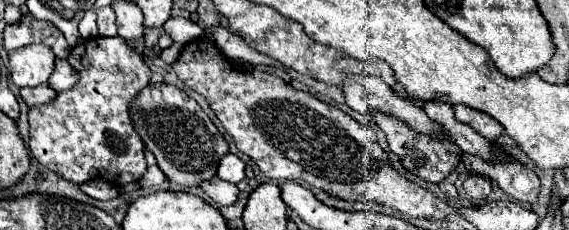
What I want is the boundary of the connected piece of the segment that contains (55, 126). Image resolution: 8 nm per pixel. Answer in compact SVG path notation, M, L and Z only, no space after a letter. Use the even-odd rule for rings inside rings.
M94 37L80 41L76 47L72 47L68 63L78 71L78 83L70 91L58 93L58 97L48 103L48 107L34 107L28 111L30 149L34 157L72 183L106 179L108 183L122 187L126 183L138 181L148 165L144 159L144 143L140 135L136 135L128 115L128 103L150 83L152 71L142 61L142 57L120 37Z

